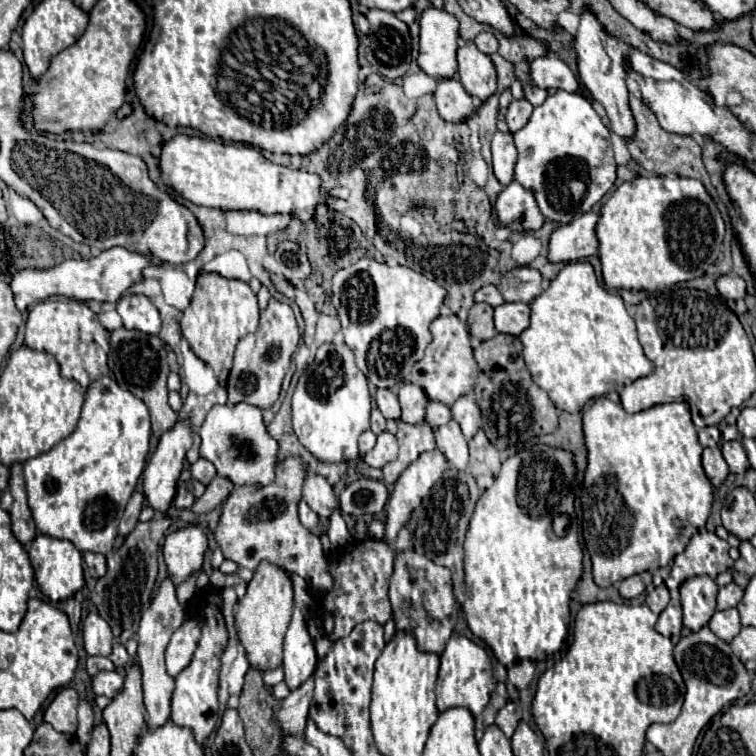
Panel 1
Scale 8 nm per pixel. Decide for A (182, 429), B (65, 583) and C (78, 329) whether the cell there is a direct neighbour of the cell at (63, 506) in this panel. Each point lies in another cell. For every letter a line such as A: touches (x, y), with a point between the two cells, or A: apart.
A: touches (145, 464)
B: touches (62, 539)
C: touches (96, 380)

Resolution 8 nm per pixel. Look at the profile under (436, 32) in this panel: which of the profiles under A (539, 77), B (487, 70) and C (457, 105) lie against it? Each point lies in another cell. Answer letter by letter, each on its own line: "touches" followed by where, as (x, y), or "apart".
A: apart
B: touches (456, 58)
C: touches (447, 78)

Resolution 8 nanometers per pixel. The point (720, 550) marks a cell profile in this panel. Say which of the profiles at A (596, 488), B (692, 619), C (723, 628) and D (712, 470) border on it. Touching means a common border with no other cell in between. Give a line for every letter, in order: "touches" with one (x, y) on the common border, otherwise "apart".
A: touches (689, 540)
B: touches (694, 577)
C: apart
D: apart

